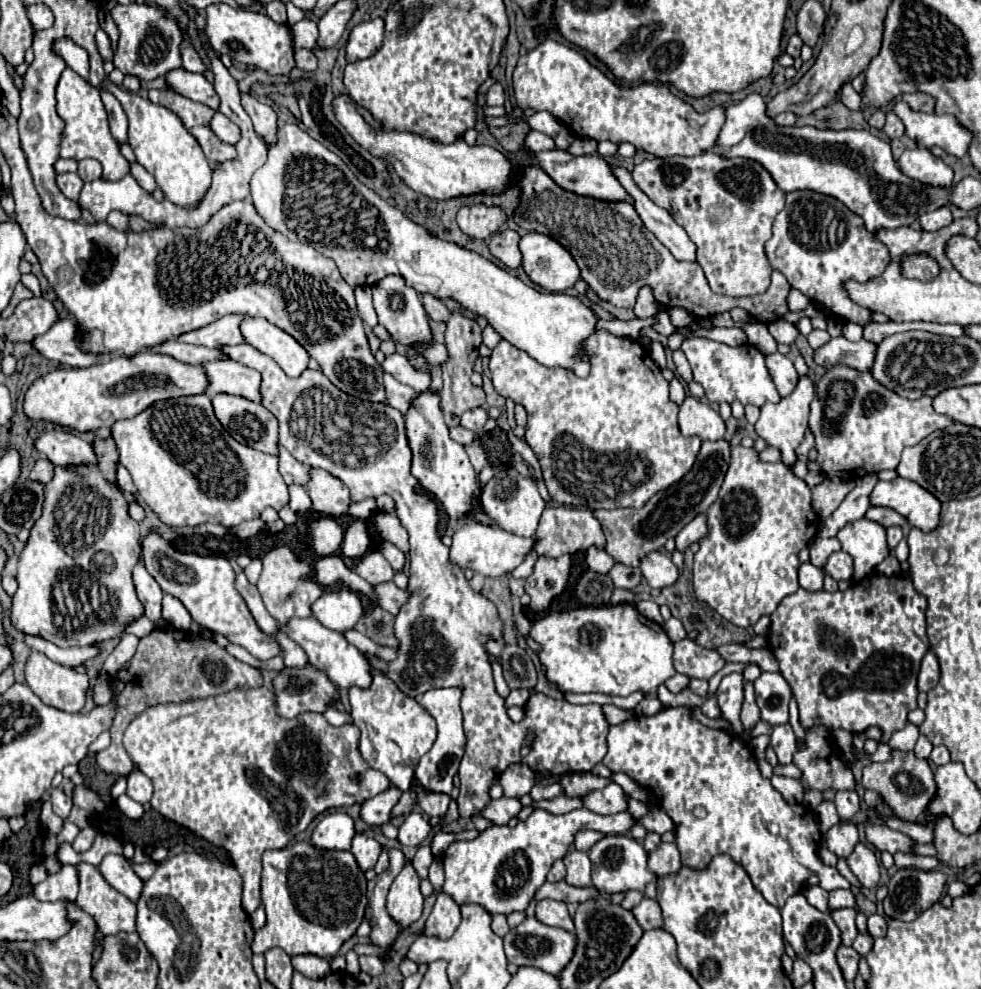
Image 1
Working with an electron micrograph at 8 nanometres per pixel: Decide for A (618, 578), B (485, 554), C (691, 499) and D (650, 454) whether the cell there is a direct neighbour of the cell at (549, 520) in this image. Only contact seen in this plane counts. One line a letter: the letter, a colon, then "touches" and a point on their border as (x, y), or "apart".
A: apart
B: touches (532, 544)
C: touches (601, 528)
D: touches (576, 507)

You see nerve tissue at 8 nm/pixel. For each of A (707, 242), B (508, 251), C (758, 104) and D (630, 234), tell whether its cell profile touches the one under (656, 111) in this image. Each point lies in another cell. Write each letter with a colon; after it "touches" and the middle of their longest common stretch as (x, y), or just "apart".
A: touches (685, 155)
B: apart
C: touches (721, 127)
D: apart

